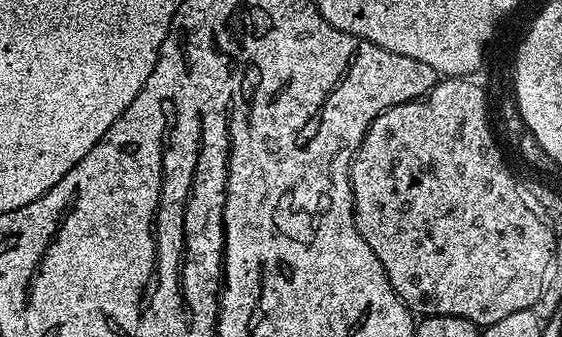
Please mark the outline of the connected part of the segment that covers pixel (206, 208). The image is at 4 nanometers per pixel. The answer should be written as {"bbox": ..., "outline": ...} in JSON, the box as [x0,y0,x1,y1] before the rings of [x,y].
{"bbox":[183,107,231,257],"outline":[[[211,107],[202,112],[201,137],[197,169],[193,173],[191,192],[187,198],[187,208],[183,214],[183,251],[215,251],[215,257],[223,257],[225,241],[225,205],[227,185],[231,178],[231,128],[226,110]]]}

